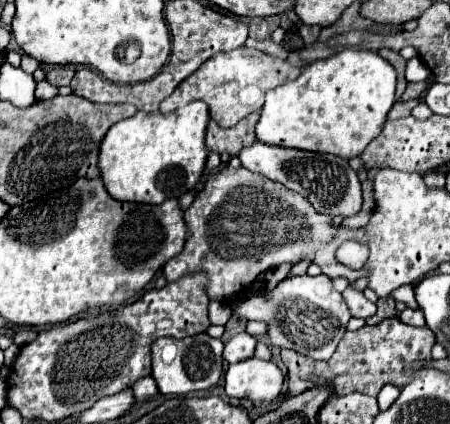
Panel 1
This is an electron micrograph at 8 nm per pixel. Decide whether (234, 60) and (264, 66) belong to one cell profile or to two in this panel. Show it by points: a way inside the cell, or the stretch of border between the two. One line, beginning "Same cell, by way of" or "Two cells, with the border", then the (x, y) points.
Same cell, by way of (249, 69)

